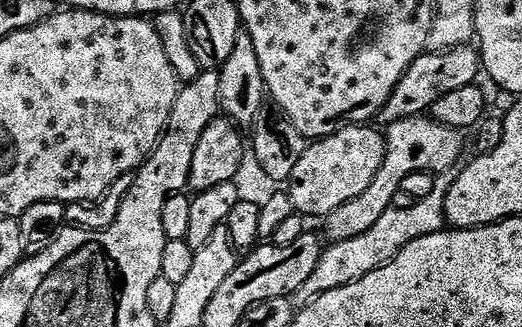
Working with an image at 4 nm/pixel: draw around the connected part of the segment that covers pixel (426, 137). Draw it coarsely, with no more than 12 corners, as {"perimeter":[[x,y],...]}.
{"perimeter":[[428,115],[387,126],[374,183],[328,214],[332,243],[370,231],[411,173],[461,164],[464,137]]}

